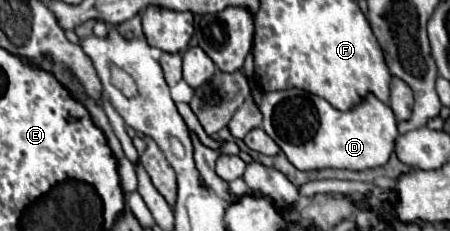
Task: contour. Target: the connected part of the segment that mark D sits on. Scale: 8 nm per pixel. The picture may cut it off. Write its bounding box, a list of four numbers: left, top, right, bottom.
[260,88,396,170]

